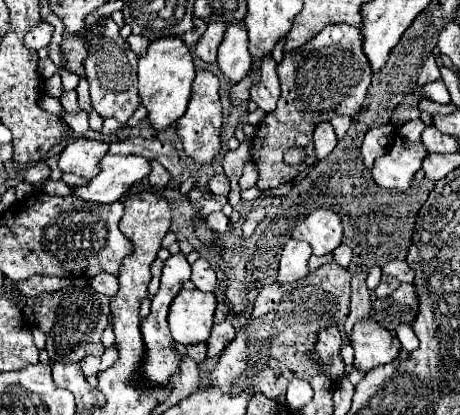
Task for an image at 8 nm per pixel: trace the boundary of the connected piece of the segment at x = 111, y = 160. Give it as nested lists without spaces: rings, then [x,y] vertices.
[[[105,154],[99,168],[101,168],[99,174],[91,178],[87,184],[71,186],[77,198],[87,202],[97,202],[97,204],[117,202],[131,184],[139,182],[151,172],[149,160],[135,154],[129,156]]]

